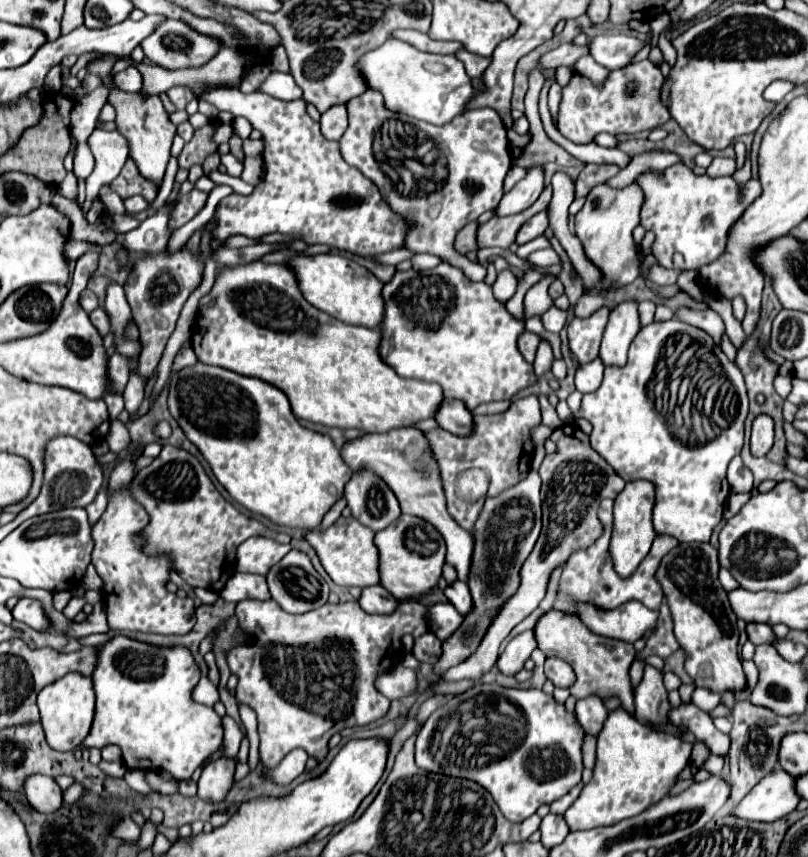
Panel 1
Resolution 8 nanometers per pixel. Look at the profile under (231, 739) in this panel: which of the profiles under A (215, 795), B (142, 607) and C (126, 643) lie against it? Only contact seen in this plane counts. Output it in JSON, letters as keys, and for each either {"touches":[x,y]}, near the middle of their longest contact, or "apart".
{"A":{"touches":[229,756]},"B":"apart","C":{"touches":[222,729]}}

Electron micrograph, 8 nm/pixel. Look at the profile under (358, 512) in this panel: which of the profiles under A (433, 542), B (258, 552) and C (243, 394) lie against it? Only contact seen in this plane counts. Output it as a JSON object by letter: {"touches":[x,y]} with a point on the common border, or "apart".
{"A":{"touches":[389,524]},"B":"apart","C":{"touches":[347,483]}}

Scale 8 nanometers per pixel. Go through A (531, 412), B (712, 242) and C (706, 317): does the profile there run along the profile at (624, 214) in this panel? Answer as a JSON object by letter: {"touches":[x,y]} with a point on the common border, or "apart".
{"A":"apart","B":{"touches":[643,200]},"C":"apart"}

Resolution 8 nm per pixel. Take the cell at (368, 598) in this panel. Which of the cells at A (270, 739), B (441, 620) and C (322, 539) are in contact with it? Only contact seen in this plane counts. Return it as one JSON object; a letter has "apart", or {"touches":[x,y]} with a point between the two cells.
{"A":{"touches":[378,613]},"B":"apart","C":{"touches":[370,585]}}

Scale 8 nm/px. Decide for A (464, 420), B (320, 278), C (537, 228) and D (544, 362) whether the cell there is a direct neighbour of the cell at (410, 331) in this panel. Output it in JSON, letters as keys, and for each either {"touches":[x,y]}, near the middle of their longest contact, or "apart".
{"A":{"touches":[462,402]},"B":{"touches":[384,305]},"C":"apart","D":{"touches":[533,370]}}

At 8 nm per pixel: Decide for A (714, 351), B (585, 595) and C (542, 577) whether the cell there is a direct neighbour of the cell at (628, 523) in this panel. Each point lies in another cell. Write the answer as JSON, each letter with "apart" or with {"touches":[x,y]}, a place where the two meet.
{"A":{"touches":[654,499]},"B":{"touches":[610,553]},"C":{"touches":[619,492]}}

